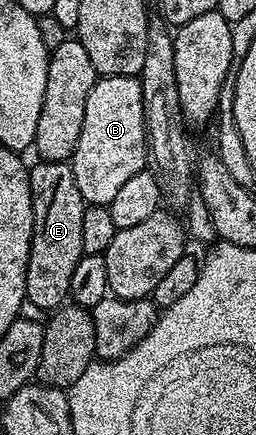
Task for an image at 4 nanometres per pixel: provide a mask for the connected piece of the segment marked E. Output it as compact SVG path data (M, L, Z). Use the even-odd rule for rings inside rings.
M40 161L37 164L36 168L33 166L28 172L34 221L32 222L30 257L26 265L26 298L43 309L45 313L52 313L65 306L69 298L70 277L74 277L74 265L78 265L80 258L85 255L82 245L82 213L86 204L82 193L78 193L71 162L45 163Z

